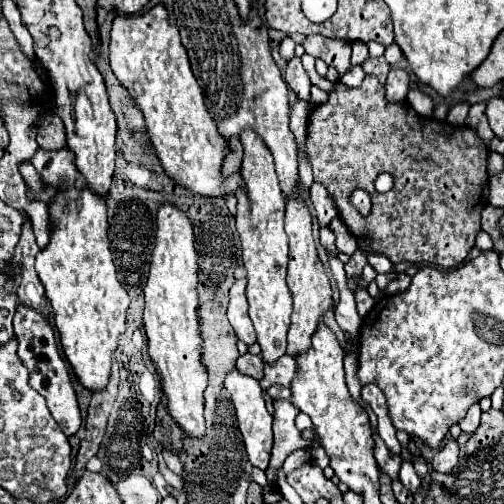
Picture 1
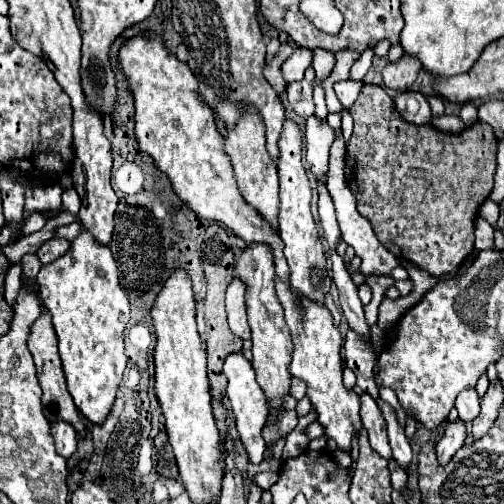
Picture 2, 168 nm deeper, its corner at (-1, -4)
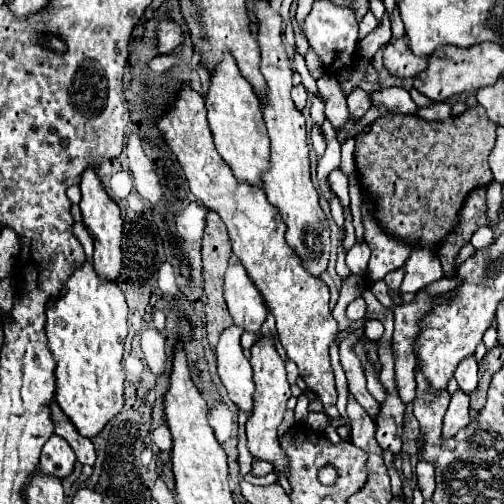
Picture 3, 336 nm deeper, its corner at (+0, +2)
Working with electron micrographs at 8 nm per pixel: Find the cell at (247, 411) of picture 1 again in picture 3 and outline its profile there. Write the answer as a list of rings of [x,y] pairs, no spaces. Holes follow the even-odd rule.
[[[231,325],[221,333],[221,339],[217,343],[217,371],[221,377],[221,383],[225,385],[229,399],[247,415],[253,411],[253,369],[249,359],[243,355],[243,349],[239,345],[241,329],[237,325]]]

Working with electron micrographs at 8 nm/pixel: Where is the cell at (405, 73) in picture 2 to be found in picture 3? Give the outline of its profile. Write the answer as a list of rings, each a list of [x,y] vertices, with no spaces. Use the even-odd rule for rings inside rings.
[[[403,37],[399,41],[387,43],[383,51],[383,65],[393,77],[405,79],[405,77],[415,77],[417,73],[421,73],[421,69],[425,69],[427,65],[427,59],[413,55],[407,49],[407,39]]]

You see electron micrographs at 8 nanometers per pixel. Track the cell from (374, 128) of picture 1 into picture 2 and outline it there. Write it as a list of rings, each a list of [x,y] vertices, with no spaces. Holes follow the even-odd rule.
[[[368,83],[362,87],[358,99],[352,105],[352,117],[354,117],[354,133],[352,133],[350,145],[346,147],[346,181],[358,199],[358,213],[370,221],[370,225],[374,227],[374,233],[378,235],[378,241],[388,251],[392,251],[398,259],[406,259],[436,277],[452,273],[466,259],[466,255],[470,255],[474,249],[474,219],[476,219],[480,205],[488,199],[492,185],[494,185],[494,171],[496,171],[496,135],[494,135],[494,131],[488,127],[488,123],[482,123],[482,121],[476,121],[472,127],[466,127],[462,133],[456,133],[456,135],[442,133],[442,131],[434,129],[432,125],[410,125],[394,111],[390,95],[384,89],[380,89],[376,85],[368,85]]]

